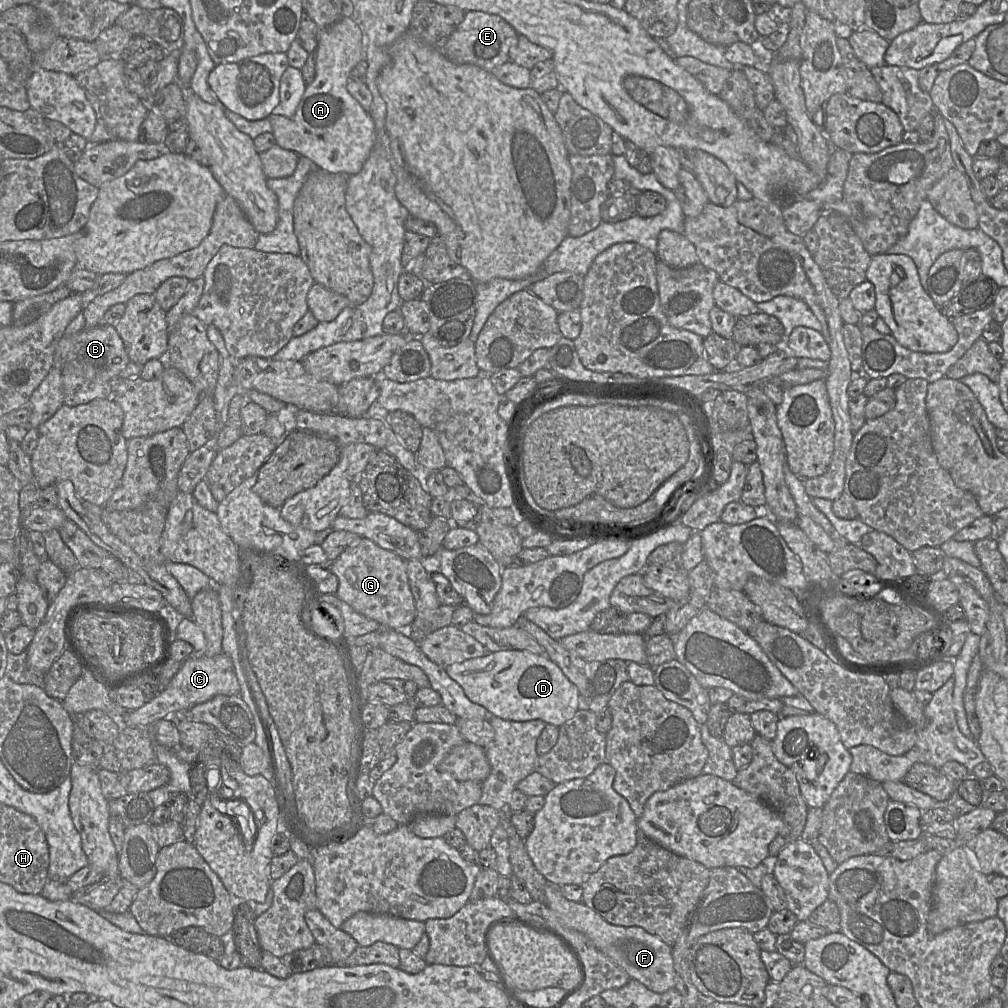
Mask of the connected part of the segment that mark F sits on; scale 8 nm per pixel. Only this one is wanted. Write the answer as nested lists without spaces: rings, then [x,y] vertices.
[[[547,880],[545,904],[567,927],[585,934],[603,954],[621,966],[632,979],[640,981],[651,991],[663,994],[668,989],[675,988],[676,972],[672,947],[642,927],[625,927],[609,923],[584,903],[567,900],[560,887],[561,885]]]

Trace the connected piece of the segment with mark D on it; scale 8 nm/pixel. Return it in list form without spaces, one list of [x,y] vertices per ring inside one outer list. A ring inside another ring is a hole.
[[[520,650],[488,652],[481,657],[454,663],[445,670],[471,702],[503,720],[542,720],[559,727],[573,718],[581,707],[577,686],[545,654]]]

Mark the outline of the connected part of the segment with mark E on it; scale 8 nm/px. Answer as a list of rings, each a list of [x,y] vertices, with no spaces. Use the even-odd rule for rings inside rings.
[[[468,11],[450,35],[441,53],[454,64],[472,64],[492,72],[509,61],[518,36],[515,29],[500,16],[482,11]]]

